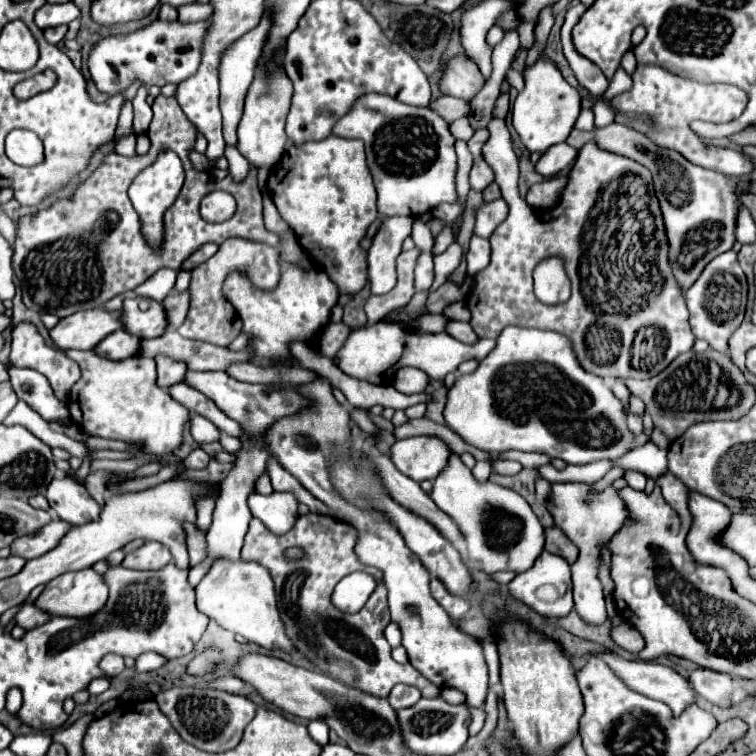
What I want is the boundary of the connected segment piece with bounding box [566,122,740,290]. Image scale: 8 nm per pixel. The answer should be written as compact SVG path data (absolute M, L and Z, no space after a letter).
M616 122L592 132L574 130L566 142L578 148L588 140L596 140L600 148L632 158L652 172L654 190L666 224L666 236L670 240L670 264L676 280L684 290L696 282L712 258L732 250L736 242L736 212L740 208L740 190L732 178L708 168L694 166L678 152L660 148L644 134Z

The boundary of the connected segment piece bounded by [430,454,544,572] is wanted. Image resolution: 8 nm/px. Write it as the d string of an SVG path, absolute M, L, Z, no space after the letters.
M458 454L450 456L448 466L434 480L430 492L436 506L456 522L460 528L466 552L472 562L480 564L480 570L516 570L524 572L532 568L534 560L544 550L544 528L532 512L530 504L514 490L494 484L490 480L478 482L474 474L462 464Z

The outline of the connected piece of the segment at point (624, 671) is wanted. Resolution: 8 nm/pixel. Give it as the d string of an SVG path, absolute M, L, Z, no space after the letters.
M610 652L600 654L600 658L606 660L606 662L610 664L610 668L612 668L632 690L642 692L642 694L648 696L648 698L666 702L666 704L672 708L674 714L680 714L680 712L684 712L684 708L696 704L696 692L694 692L694 688L690 686L690 682L688 682L684 676L680 676L680 674L678 674L674 668L670 668L670 666L662 666L662 664L654 664L654 662L632 662L632 660L624 660L624 658L620 658L618 654L610 654Z

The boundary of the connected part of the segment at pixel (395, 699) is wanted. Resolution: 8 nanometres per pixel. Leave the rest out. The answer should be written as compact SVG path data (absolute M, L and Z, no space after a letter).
M396 684L396 686L392 688L392 692L388 694L388 702L392 704L394 710L410 708L410 706L414 706L420 698L422 698L420 690L414 688L414 686L408 686L408 684Z

